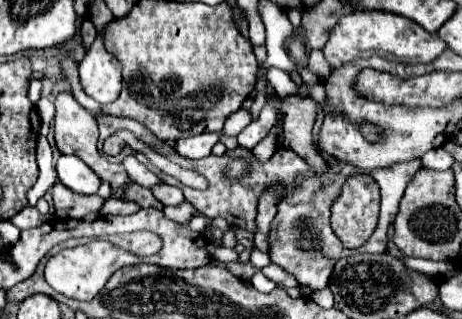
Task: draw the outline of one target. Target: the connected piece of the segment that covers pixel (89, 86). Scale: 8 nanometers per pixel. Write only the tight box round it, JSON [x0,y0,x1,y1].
[79,33,123,105]

